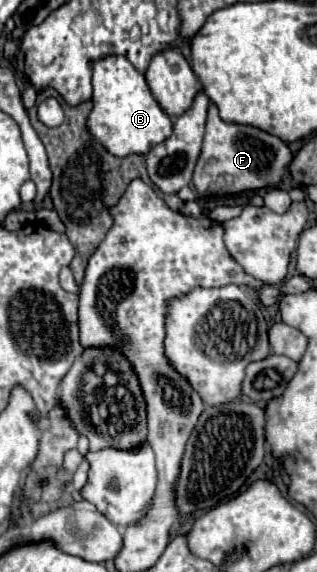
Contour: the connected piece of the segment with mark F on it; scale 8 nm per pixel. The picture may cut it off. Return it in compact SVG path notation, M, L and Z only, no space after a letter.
M209 104L207 132L201 148L199 162L195 166L193 182L199 194L235 194L243 190L273 188L281 182L287 164L291 162L291 150L277 136L271 136L259 128L225 122L219 116L215 104Z

